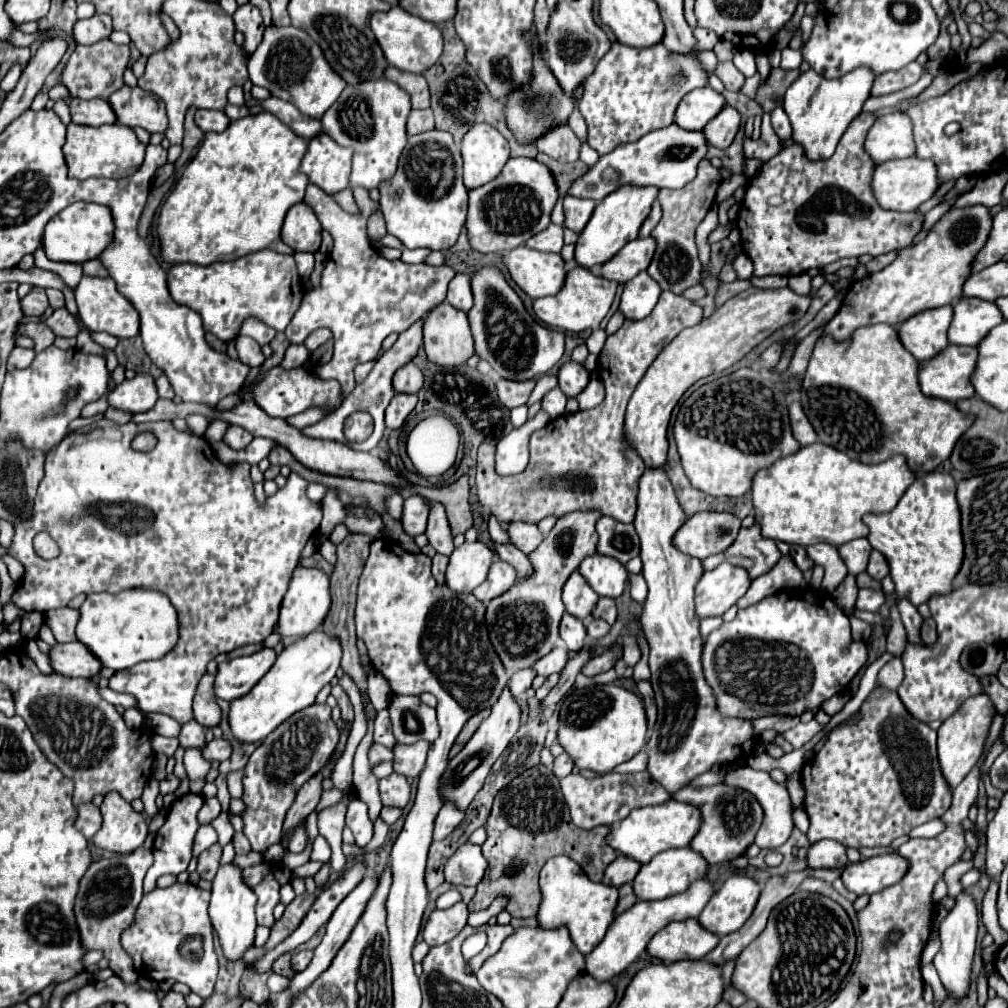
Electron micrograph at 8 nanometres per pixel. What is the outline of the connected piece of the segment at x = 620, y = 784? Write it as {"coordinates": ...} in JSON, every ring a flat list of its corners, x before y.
{"coordinates":[[649,772,605,774,593,780,583,778,581,774,569,774,561,780,561,790,569,806,573,824,585,830,591,830,599,824,611,826,613,822,623,820,633,808,641,808,649,804,663,804,671,798,671,794,659,782,653,782,653,778,649,778]]}

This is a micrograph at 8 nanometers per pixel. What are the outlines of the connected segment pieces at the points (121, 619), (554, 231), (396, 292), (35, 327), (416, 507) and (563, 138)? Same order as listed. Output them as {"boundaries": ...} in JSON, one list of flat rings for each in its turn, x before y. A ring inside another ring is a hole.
{"boundaries":[[[125,590,119,594,99,592,89,594,83,606,79,608,79,622,77,622,77,640,85,644,93,656,101,662,101,666,111,670,125,670,145,660,163,658,175,644,177,644,177,610,171,606,169,598,155,590]],[[549,224,543,232,529,238,527,246,541,252,559,252,563,248,563,226]],[[309,184,305,202,317,214,323,230,333,236,333,252,321,274,321,284,304,294,301,306,289,322,285,336,291,344,303,343,317,328,329,328,335,336,335,352,331,362,315,366,313,374,319,378,335,378,343,386,343,396,355,388,353,368,361,362,375,360,381,350,381,342,389,334,401,334,405,328,423,318,431,308,441,304,447,294,447,284,456,272,449,266,427,266,427,264,403,264,401,260,385,260,367,240,367,220,379,204,369,198,365,188,355,188,355,200,361,214,347,214,333,196,321,188],[361,266,373,266,377,272,365,272]],[[43,322,21,324,21,326,17,328,17,336,29,336,29,338,33,338,37,350,43,350,43,348,51,346,53,340,55,340,53,330,51,330,47,324,43,324]],[[411,496,405,500,403,508,403,528,409,536,419,536,427,528,427,518,429,518,429,502,421,496]],[[559,126,551,132,547,132,543,138,537,140,537,150,545,152,547,156,559,160,559,162,577,162,579,160,579,150,581,150,581,140,573,134,569,126]]]}

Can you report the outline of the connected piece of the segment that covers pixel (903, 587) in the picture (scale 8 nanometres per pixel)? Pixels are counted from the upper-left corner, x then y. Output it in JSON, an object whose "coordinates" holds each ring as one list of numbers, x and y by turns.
{"coordinates":[[929,472,921,474,905,492,901,502,885,514,867,514,863,522,869,526,867,540,875,550,879,550,891,568,891,578,895,582,895,602,891,604,889,614,897,614,897,602,901,598,909,600,913,606,929,602,935,594,949,594,953,590,953,578,961,568,961,558,965,558,965,542,961,540,961,510,955,498,957,482,947,472]]}

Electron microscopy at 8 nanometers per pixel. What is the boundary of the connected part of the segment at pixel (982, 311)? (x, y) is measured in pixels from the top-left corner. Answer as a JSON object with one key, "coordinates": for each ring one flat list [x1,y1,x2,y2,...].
{"coordinates":[[959,298,953,304,953,322,949,324,949,344,977,346,991,328,1001,324,1003,316,995,302,981,298]]}

